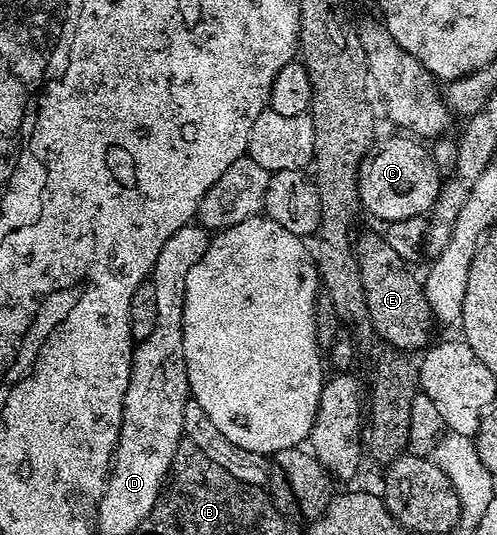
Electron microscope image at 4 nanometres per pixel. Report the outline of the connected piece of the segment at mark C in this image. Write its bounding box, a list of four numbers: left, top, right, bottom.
[359,137,442,224]

